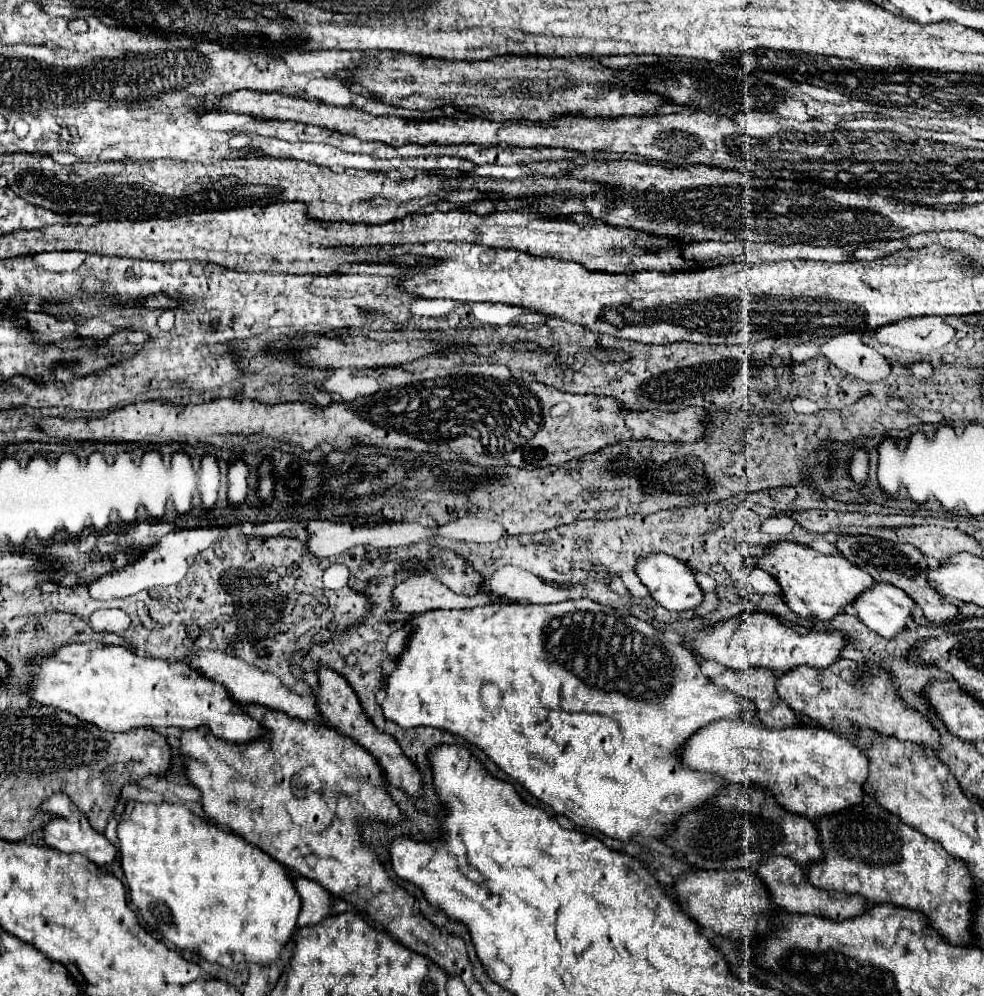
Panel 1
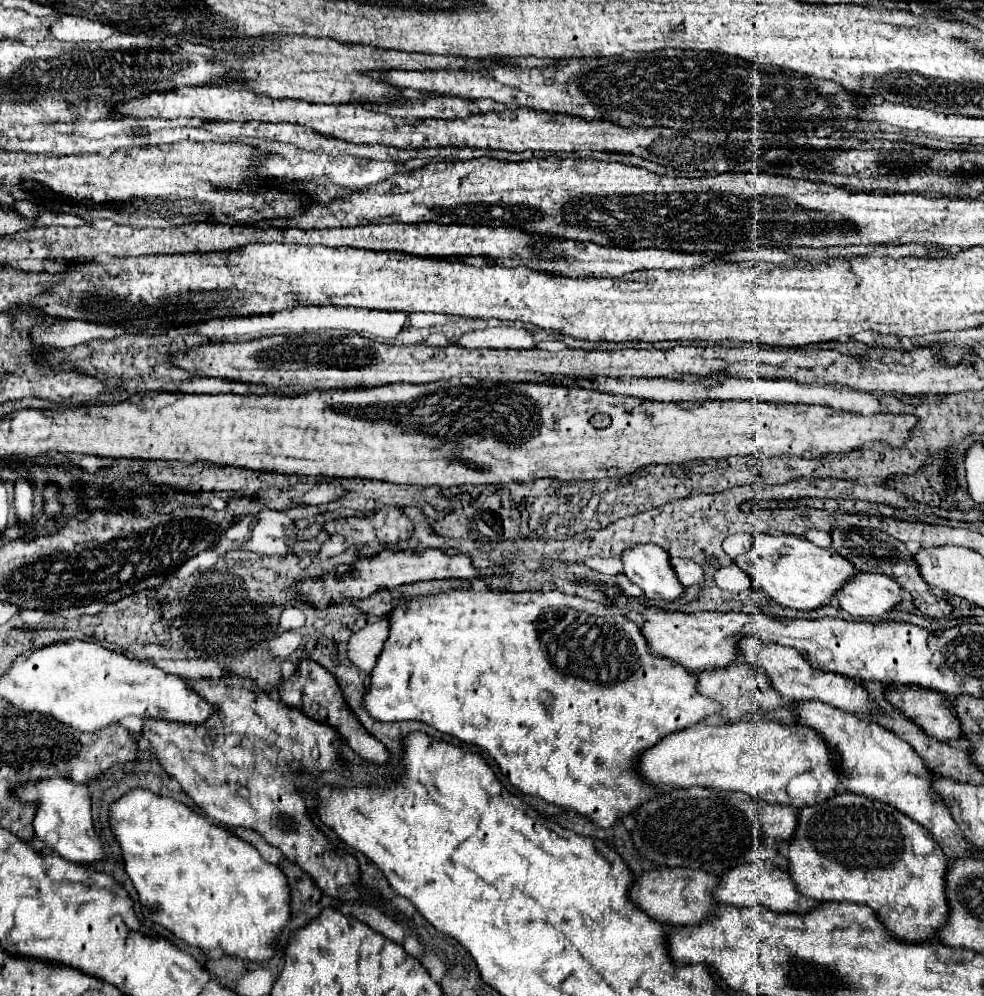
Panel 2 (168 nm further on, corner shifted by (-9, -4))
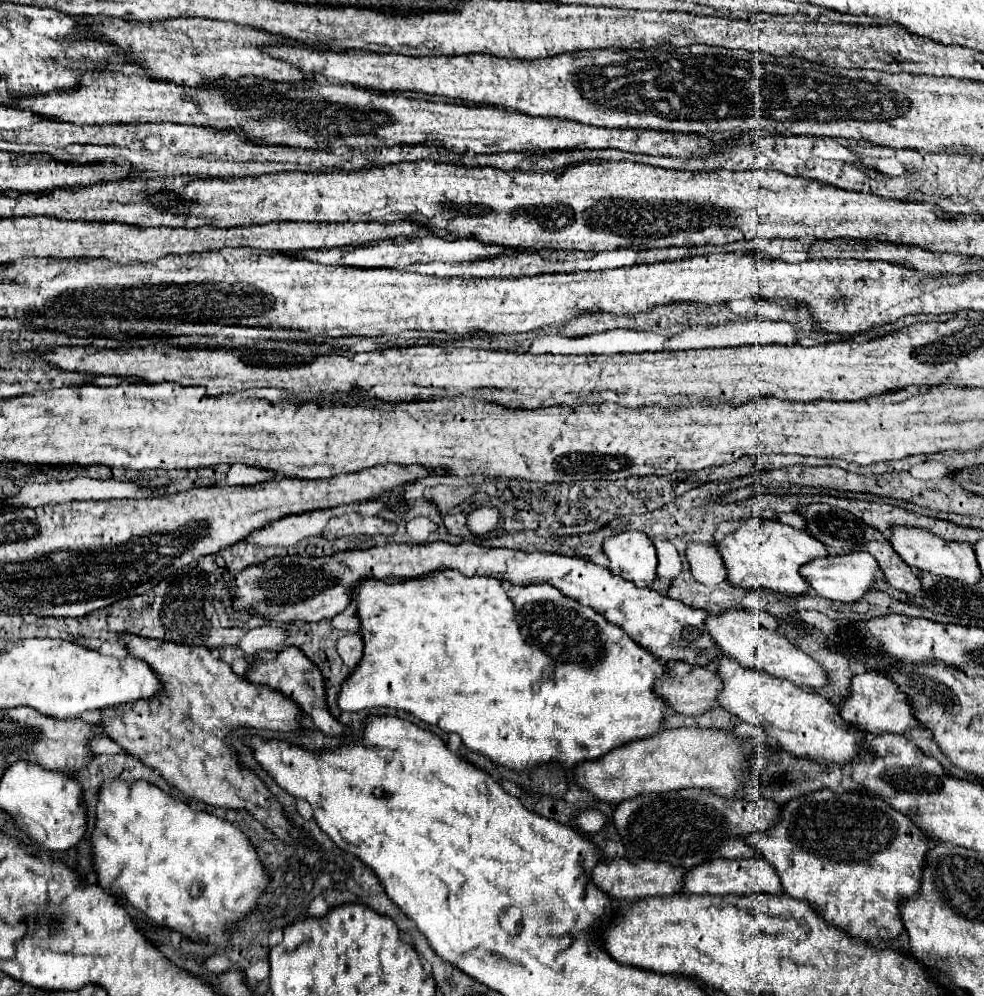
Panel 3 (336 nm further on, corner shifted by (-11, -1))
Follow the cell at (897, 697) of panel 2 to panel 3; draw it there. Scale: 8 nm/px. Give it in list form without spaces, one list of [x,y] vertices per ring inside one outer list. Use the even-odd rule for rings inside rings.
[[[865,672],[865,674],[853,676],[851,694],[841,706],[841,716],[847,722],[857,724],[857,728],[863,730],[869,738],[887,734],[887,732],[905,734],[909,730],[921,730],[921,722],[913,718],[913,706],[909,706],[909,698],[901,694],[901,688],[897,688],[893,680],[889,680],[879,672]]]

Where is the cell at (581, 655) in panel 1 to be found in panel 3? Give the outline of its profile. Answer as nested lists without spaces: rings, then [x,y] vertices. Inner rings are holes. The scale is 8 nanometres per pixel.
[[[439,570],[423,578],[413,578],[395,584],[365,580],[357,586],[353,600],[357,602],[357,614],[361,618],[361,634],[363,634],[365,650],[355,674],[351,674],[341,688],[339,694],[341,710],[359,712],[365,708],[387,706],[387,708],[411,712],[413,716],[417,716],[427,724],[439,726],[445,732],[459,734],[469,750],[481,752],[489,756],[493,762],[511,768],[515,772],[527,772],[537,764],[549,764],[549,762],[555,762],[563,766],[567,772],[573,772],[577,764],[583,764],[587,760],[597,760],[605,756],[605,752],[623,746],[625,742],[633,742],[657,734],[663,728],[667,716],[671,714],[669,704],[653,690],[655,682],[667,674],[665,664],[661,664],[645,648],[637,646],[637,642],[633,642],[619,626],[605,622],[605,618],[601,618],[601,614],[597,614],[595,610],[589,610],[589,606],[581,606],[577,600],[565,598],[555,586],[549,584],[517,586],[497,578],[485,578],[485,576],[467,578],[457,570]]]

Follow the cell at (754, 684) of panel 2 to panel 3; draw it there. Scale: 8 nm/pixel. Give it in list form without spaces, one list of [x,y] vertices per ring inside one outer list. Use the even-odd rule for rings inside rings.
[[[667,662],[665,664],[669,670],[669,676],[657,680],[655,690],[667,700],[667,704],[687,716],[701,716],[713,708],[717,708],[717,694],[721,692],[721,676],[717,670],[707,668],[707,666],[693,666],[687,662]]]

